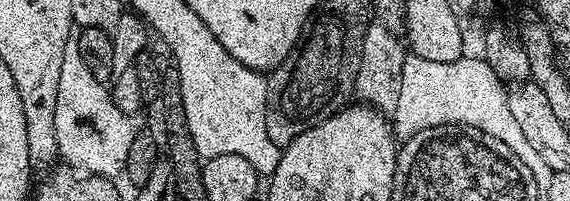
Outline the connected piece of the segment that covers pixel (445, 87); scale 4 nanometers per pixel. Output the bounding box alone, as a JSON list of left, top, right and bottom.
[391,56,553,184]

